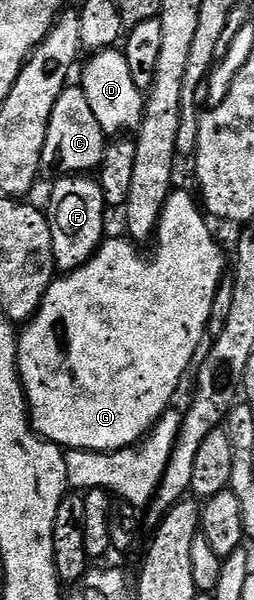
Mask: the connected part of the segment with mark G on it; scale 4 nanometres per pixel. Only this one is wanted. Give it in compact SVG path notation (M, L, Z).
M180 187L173 188L164 204L164 210L160 216L160 226L156 228L154 238L156 250L153 251L152 258L143 257L136 250L139 248L131 240L105 240L96 250L96 254L81 269L76 269L67 275L57 276L53 280L52 286L46 291L46 295L32 320L21 328L24 330L19 330L16 342L16 367L20 370L20 384L24 386L24 395L28 399L28 416L32 428L45 441L53 441L63 450L81 449L86 452L112 453L130 449L137 443L144 441L146 435L155 427L156 421L173 404L172 396L175 395L180 380L187 375L188 368L190 368L190 373L202 346L205 344L204 332L208 329L208 320L213 320L214 317L212 312L214 299L218 295L218 287L220 282L225 280L226 270L230 265L229 258L227 261L223 251L216 246L216 237L212 234L211 227L208 226L210 224L209 218L198 204L197 198L193 194L192 197Z

